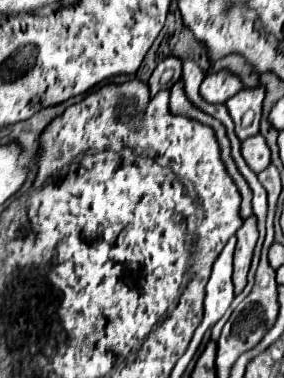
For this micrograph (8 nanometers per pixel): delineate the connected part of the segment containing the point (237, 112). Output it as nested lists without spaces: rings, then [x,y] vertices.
[[[243,88],[233,98],[227,100],[227,110],[235,122],[235,132],[239,140],[245,140],[249,136],[259,134],[259,122],[261,122],[261,110],[265,100],[265,88]]]

